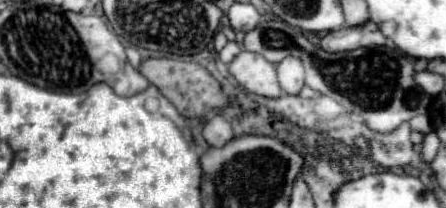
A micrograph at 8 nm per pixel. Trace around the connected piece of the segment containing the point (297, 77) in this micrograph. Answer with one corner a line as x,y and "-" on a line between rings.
288,56
288,60
282,60
278,64
278,82
284,94
300,94
304,88
304,68
300,60
294,56

